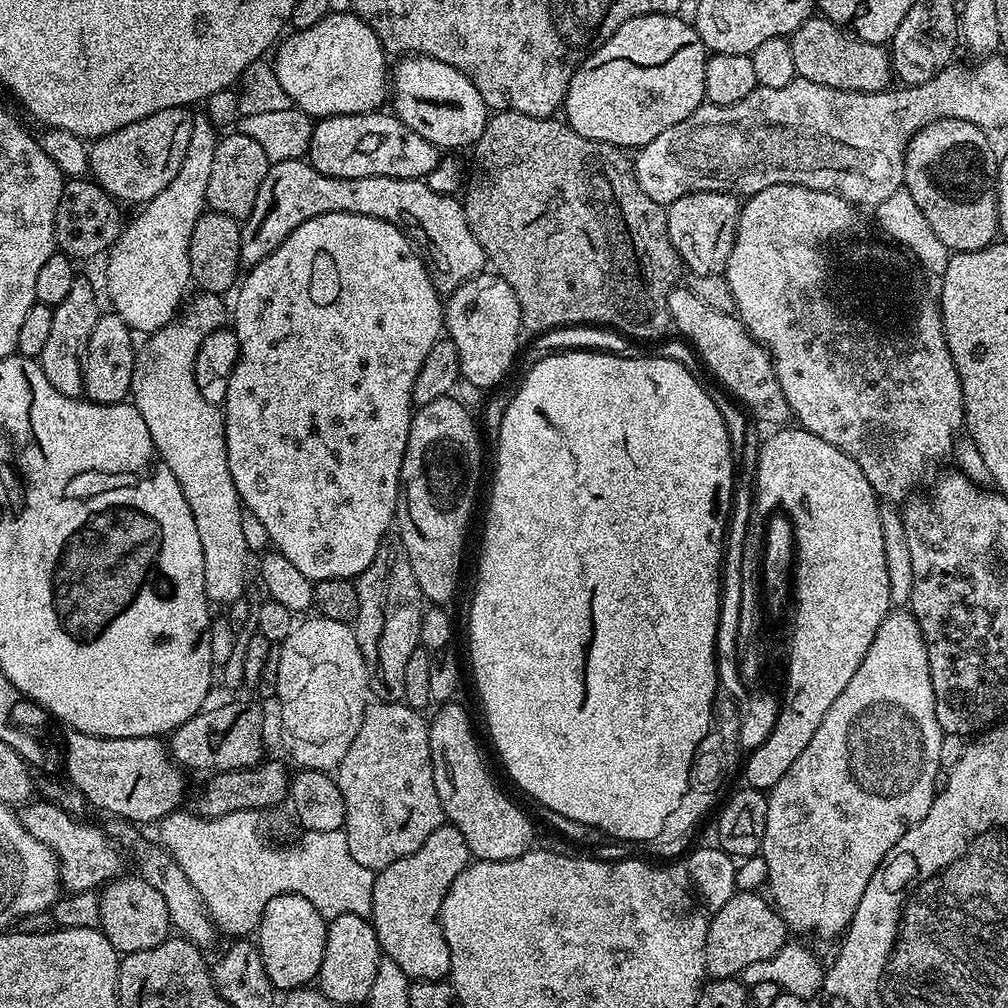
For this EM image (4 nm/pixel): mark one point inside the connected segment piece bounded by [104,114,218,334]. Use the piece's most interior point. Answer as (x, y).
(148, 270)

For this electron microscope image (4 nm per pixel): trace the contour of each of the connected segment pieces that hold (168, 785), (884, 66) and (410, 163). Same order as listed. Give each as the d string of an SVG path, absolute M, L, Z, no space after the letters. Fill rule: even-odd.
M69 731L68 745L64 748L64 768L68 771L67 783L75 791L84 795L85 801L101 808L112 818L129 821L137 826L155 825L157 822L177 811L184 800L185 769L172 758L168 745L161 737L143 736L142 738L102 738L85 732Z
M816 14L811 20L802 22L802 26L798 26L798 30L792 33L790 43L796 75L801 80L818 82L822 86L851 92L883 92L891 85L888 83L893 83L892 58L885 45L866 42L855 36L853 32L849 32L847 28L840 27L832 20L824 19L823 15Z
M384 110L317 119L312 126L306 155L314 170L334 178L381 176L403 180L424 180L441 158L441 149L422 138L422 134L410 130L410 126L403 124L396 115Z

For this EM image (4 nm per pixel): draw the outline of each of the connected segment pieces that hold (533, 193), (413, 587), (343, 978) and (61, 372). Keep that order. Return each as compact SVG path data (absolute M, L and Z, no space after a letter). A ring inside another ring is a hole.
M498 112L489 115L486 130L482 130L482 138L476 141L474 153L476 161L470 164L470 175L466 180L466 191L462 196L466 222L478 238L487 263L494 267L495 275L500 276L518 294L518 306L522 310L522 325L532 334L551 332L554 328L569 326L607 326L625 337L636 340L656 340L667 337L672 324L672 315L668 312L668 299L672 289L677 287L676 280L682 273L682 261L676 253L676 247L670 242L668 233L668 214L665 205L646 198L642 186L638 186L634 164L628 160L623 151L614 144L598 142L590 138L582 138L563 119L549 118L539 120L530 118L521 112Z
M384 539L378 546L378 554L374 554L374 562L370 562L370 566L366 566L366 570L355 577L354 583L358 590L358 618L354 627L358 646L368 664L371 695L380 702L403 701L406 690L406 661L416 648L421 647L426 601L420 593L418 578L414 578L414 566L410 566L410 558L399 539Z
M342 914L328 921L326 954L322 954L322 966L318 977L319 991L338 1006L360 1003L363 1005L368 1000L381 957L380 943L369 917Z
M84 278L76 279L74 286L70 286L66 298L62 298L62 302L54 305L52 313L54 319L52 319L50 338L38 357L38 363L46 374L50 386L54 386L58 394L76 398L84 391L82 379L84 351L90 342L90 330L94 330L94 322L98 322L102 314L102 307L100 308L99 302L96 301L96 292L92 289L91 282Z

